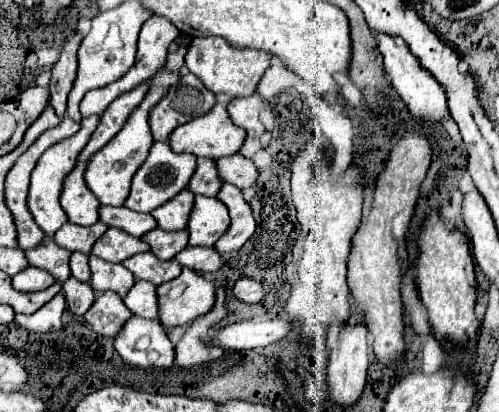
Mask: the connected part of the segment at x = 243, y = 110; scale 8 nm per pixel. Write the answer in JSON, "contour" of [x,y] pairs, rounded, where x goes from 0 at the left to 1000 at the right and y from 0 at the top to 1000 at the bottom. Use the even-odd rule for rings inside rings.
{"contour":[[[505,228],[493,238],[469,238],[457,257],[457,277],[461,277],[465,296],[485,306],[497,320],[493,345],[481,364],[481,374],[489,374],[493,383],[505,383],[525,359],[521,330],[533,320],[533,311],[521,296],[521,272],[529,262],[533,262],[533,248],[517,228]]]}

